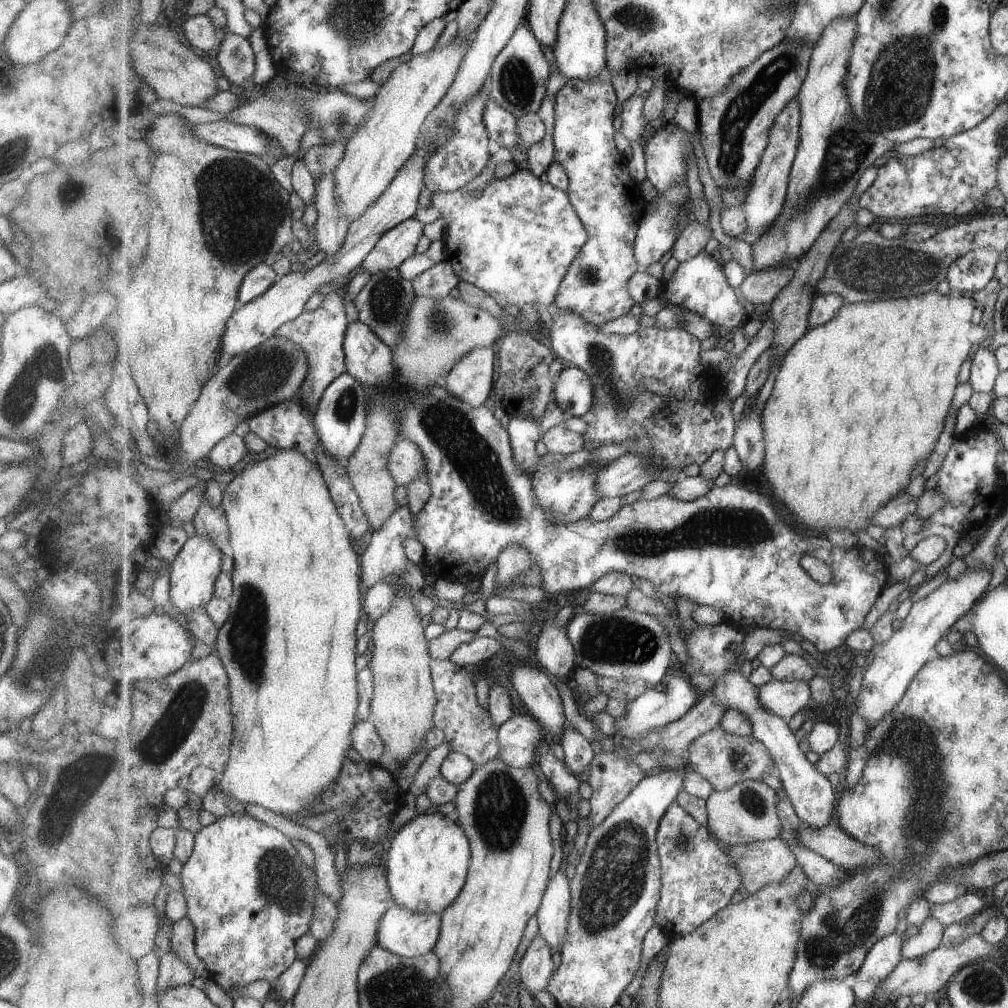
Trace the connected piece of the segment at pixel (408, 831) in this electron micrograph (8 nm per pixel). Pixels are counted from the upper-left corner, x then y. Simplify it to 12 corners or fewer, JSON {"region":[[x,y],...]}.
{"region":[[419,813],[388,850],[392,898],[440,914],[472,846],[457,820]]}

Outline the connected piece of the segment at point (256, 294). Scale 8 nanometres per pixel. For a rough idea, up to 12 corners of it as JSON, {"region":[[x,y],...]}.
{"region":[[261,263],[249,271],[238,300],[246,305],[279,280],[274,268]]}

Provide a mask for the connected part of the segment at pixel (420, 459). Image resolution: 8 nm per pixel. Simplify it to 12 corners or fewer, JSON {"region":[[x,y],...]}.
{"region":[[405,437],[390,455],[401,486],[427,477],[424,450]]}

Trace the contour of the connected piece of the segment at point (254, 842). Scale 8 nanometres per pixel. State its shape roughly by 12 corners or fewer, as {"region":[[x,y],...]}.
{"region":[[249,814],[195,830],[180,872],[224,992],[297,961],[319,886]]}

